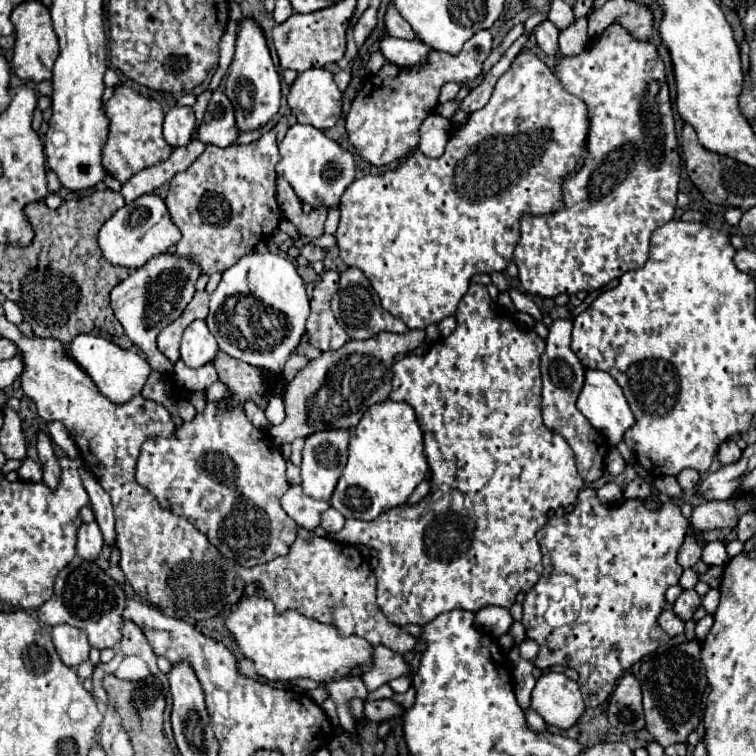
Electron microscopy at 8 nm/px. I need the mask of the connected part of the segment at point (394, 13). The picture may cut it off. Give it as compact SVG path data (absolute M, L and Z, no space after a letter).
M388 6L386 12L386 30L390 36L394 38L404 38L404 40L418 40L416 32L410 28L410 24L398 14L398 10L394 6Z

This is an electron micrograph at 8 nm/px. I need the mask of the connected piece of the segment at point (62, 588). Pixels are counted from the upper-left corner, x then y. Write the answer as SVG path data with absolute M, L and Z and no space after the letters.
M76 560L56 576L54 596L38 608L38 620L44 626L70 624L74 628L80 628L86 632L92 648L104 650L104 648L114 648L120 642L124 604L126 604L126 590L118 582L114 582L94 562Z

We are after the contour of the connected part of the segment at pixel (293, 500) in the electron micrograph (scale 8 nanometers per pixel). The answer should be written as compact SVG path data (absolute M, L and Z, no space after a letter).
M290 486L288 492L282 496L282 508L286 510L286 514L292 516L296 524L306 530L314 530L320 524L320 514L328 506L328 502L306 496L300 486Z

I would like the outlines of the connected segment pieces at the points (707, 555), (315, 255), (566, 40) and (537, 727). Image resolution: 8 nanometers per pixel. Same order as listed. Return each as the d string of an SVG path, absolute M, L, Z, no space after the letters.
M720 540L716 542L706 542L704 544L704 550L702 550L702 560L706 566L712 566L712 564L718 564L718 566L724 566L728 562L728 554L726 554L726 548Z
M304 244L302 248L300 248L300 254L308 260L308 262L316 262L316 260L324 260L324 250L320 248L320 246L316 246L316 244Z
M580 18L570 28L562 30L560 36L558 36L558 52L564 54L564 56L580 54L586 48L586 42L588 42L586 26L588 26L588 20Z
M528 710L528 712L526 712L526 722L528 722L528 726L530 726L534 732L544 732L544 730L548 728L548 724L544 722L544 718L542 718L538 712L534 712L534 710Z

